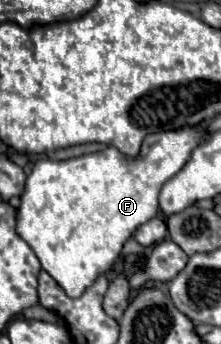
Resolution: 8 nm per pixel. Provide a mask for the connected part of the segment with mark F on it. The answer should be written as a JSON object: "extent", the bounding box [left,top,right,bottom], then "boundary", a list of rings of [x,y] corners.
{"extent":[17,128,205,298],"boundary":[[[181,128],[173,132],[157,132],[143,140],[141,154],[127,158],[117,148],[85,154],[71,160],[37,160],[27,176],[21,204],[17,208],[17,234],[29,244],[41,262],[41,268],[65,290],[69,298],[79,298],[101,274],[115,268],[123,254],[123,244],[133,238],[135,230],[159,212],[159,192],[163,184],[175,176],[189,160],[193,148],[201,144],[205,136],[197,128]]]}

